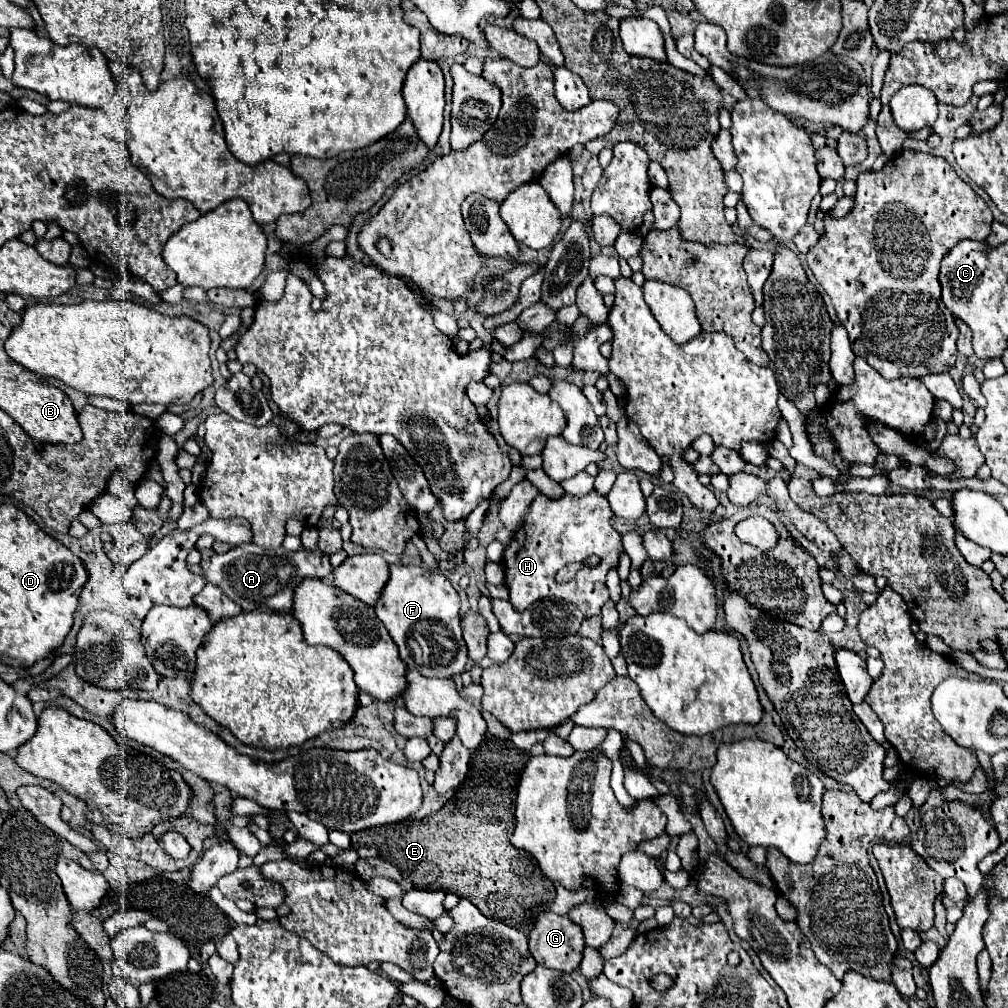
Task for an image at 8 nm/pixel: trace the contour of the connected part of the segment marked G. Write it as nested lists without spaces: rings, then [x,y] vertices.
[[[544,911],[530,931],[530,953],[538,965],[572,973],[578,969],[584,951],[582,929],[568,917]]]

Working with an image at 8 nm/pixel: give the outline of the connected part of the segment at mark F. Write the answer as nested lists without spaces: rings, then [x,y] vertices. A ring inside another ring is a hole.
[[[390,565],[388,585],[384,585],[374,603],[374,611],[398,645],[400,657],[408,669],[418,669],[424,677],[454,677],[466,671],[468,651],[460,631],[460,597],[446,575],[416,565]],[[424,641],[428,643],[426,647],[422,647]],[[434,645],[442,649],[442,655],[436,657],[430,653],[428,661],[428,647],[434,651]]]

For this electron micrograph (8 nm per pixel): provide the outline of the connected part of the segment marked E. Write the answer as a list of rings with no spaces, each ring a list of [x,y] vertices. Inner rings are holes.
[[[488,737],[482,745],[472,753],[468,777],[454,791],[454,795],[444,803],[444,807],[420,821],[394,823],[386,827],[372,827],[352,835],[352,847],[376,847],[380,857],[386,857],[394,867],[400,869],[402,877],[408,879],[418,889],[444,889],[448,893],[456,893],[472,901],[486,917],[500,919],[514,927],[528,925],[528,913],[534,903],[552,903],[556,897],[554,885],[542,877],[536,861],[518,847],[512,847],[508,837],[514,831],[514,799],[516,787],[530,759],[528,751],[518,749],[510,739],[494,739]]]

